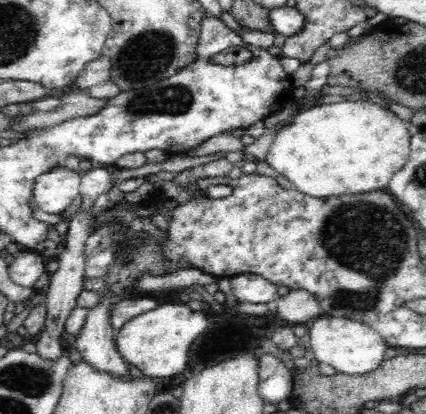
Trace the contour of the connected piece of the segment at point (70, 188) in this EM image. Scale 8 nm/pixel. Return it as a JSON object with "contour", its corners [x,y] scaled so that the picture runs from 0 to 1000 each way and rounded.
{"contour":[[[136,401],[85,430],[77,486],[87,502],[115,517],[138,517],[188,473],[192,418]]]}

